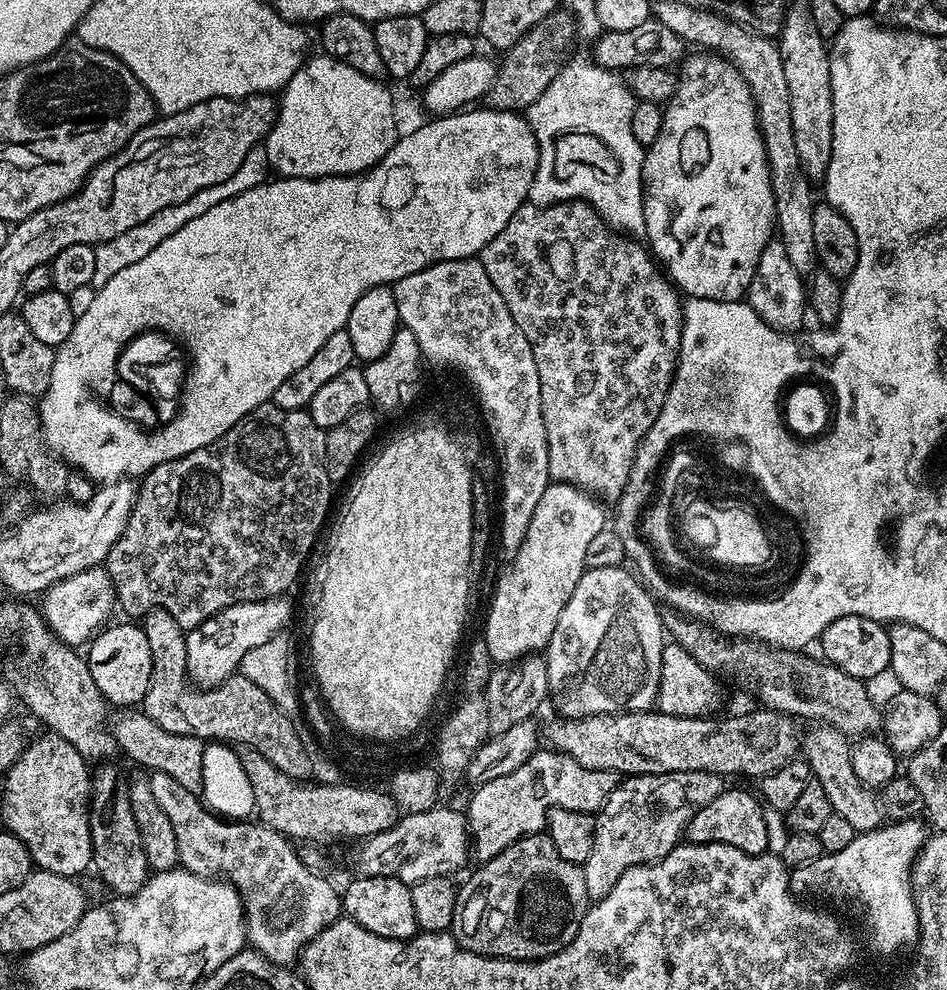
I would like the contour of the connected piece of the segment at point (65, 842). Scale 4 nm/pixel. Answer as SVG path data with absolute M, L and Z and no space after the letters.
M49 731L44 735L48 736L43 736L43 734L37 735L35 739L25 747L24 752L18 758L18 762L14 762L14 766L3 777L5 804L3 827L24 843L26 850L32 856L32 863L37 869L76 878L81 875L79 872L86 871L92 864L92 843L90 842L90 826L88 825L88 809L90 807L90 768L84 765L87 764L85 756L78 754L78 750L74 750L74 746L70 746L70 742L66 742L66 738L62 738L60 733Z

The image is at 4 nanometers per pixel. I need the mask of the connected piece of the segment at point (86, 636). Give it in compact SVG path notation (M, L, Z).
M97 566L60 580L43 593L42 600L44 600L42 615L44 621L48 623L48 627L65 644L80 646L80 643L83 645L85 642L91 641L101 625L105 623L103 620L111 612L112 604L114 608L117 603L116 587L112 585L112 580L108 577L107 567Z

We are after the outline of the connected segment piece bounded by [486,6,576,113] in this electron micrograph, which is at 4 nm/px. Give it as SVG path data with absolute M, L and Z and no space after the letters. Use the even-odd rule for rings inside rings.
M561 6L546 18L542 18L538 26L531 28L513 48L503 53L504 61L499 61L496 77L486 97L487 107L503 112L523 113L534 102L538 102L542 90L546 90L546 86L554 82L562 67L560 55L576 36L576 20L566 8Z

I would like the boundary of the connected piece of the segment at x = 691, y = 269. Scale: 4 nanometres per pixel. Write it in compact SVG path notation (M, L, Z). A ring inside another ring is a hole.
M708 50L701 51L696 55L700 56L689 55L683 61L684 76L682 72L676 82L676 92L672 95L672 99L667 101L664 108L662 131L644 153L643 235L648 236L646 244L651 255L659 261L663 271L670 277L671 283L685 297L698 300L718 300L721 305L728 306L733 302L740 302L745 299L747 290L751 286L751 280L755 276L759 258L777 231L775 196L774 190L771 188L771 174L768 169L767 154L764 149L763 135L760 133L759 118L756 116L756 106L751 90L744 83L744 79L740 77L740 71L737 70L736 65L727 56L713 54Z

